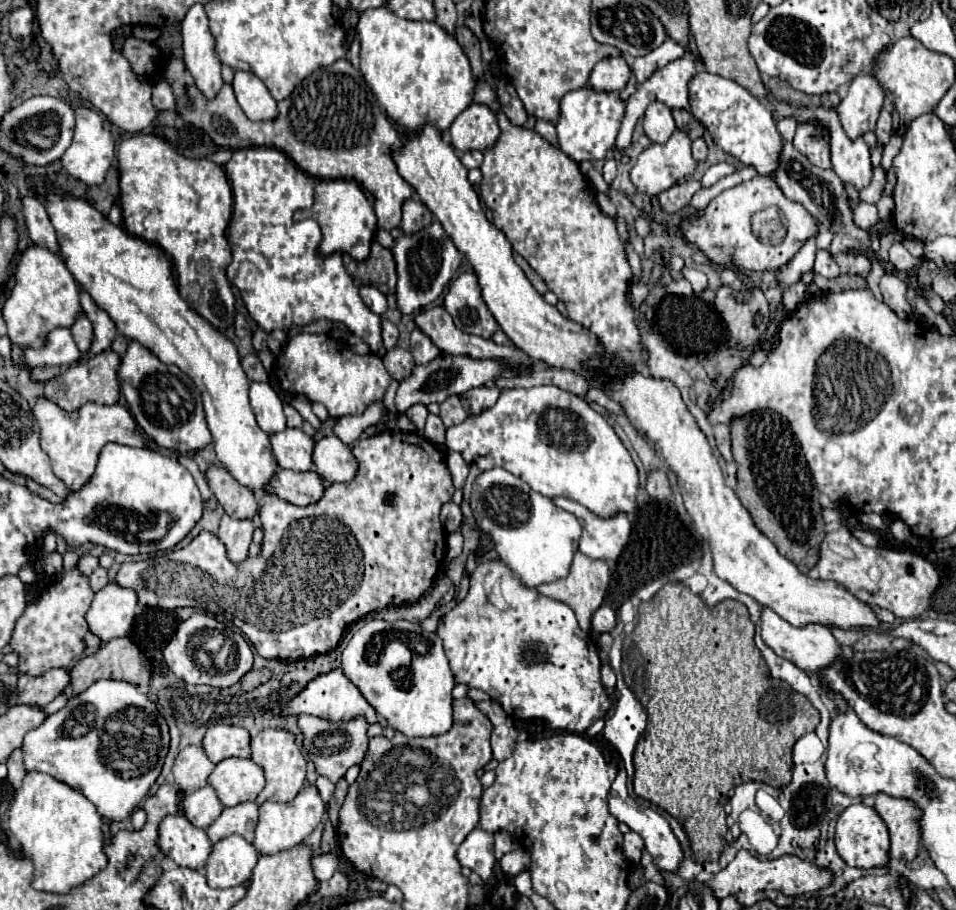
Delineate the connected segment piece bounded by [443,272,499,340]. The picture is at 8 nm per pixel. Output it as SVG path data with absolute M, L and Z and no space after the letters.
M463 272L449 284L443 306L453 316L455 326L467 334L477 334L489 340L499 328L481 298L475 272Z

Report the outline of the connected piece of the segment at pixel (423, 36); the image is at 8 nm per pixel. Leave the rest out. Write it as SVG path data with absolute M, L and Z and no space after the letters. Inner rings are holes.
M387 8L365 10L359 18L357 32L361 38L361 74L377 96L379 104L387 112L389 120L397 126L421 132L425 124L433 124L439 132L449 130L453 120L473 102L477 78L471 72L469 58L463 48L443 26L437 22L413 22L395 16Z

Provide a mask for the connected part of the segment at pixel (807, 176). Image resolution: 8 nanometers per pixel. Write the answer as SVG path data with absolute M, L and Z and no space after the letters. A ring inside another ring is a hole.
M787 142L781 152L781 164L775 174L775 182L789 200L805 206L805 210L811 216L815 216L819 224L829 224L829 230L833 232L833 242L829 252L837 254L847 250L871 250L871 232L859 228L853 222L853 210L849 206L849 196L845 192L845 186L831 168L823 170L813 166L801 152L793 148L793 144Z

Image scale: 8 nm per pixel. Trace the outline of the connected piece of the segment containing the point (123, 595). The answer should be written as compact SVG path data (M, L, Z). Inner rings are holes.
M111 582L95 594L85 620L89 624L89 630L101 642L109 642L113 638L129 634L137 612L139 602L135 592L131 588L119 588L119 584Z

